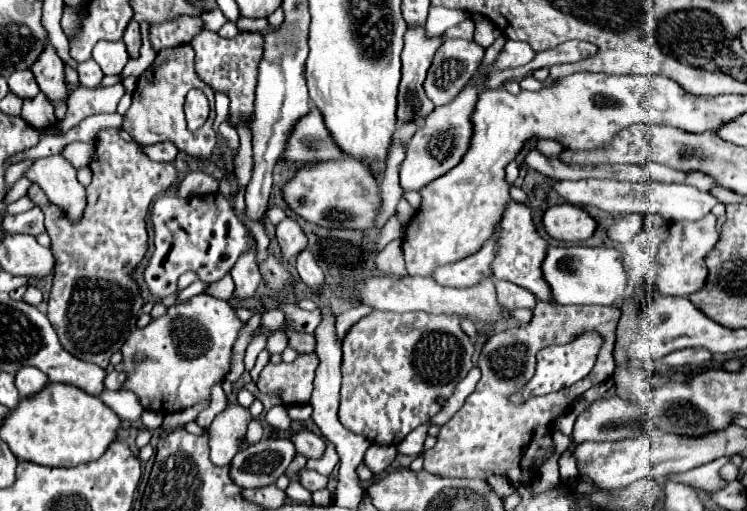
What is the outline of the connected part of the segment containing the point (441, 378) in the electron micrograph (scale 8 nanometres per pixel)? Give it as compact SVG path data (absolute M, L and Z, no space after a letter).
M372 312L348 330L342 340L342 352L340 422L350 432L366 436L370 442L398 446L416 426L438 414L442 410L442 402L452 396L456 382L466 378L472 368L474 344L462 332L456 316L428 316L424 312Z

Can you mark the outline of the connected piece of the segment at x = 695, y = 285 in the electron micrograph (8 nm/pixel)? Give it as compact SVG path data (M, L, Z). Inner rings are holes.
M710 212L702 220L690 222L690 220L680 220L670 224L666 240L660 244L654 264L656 264L656 288L664 296L690 296L692 292L700 290L704 286L704 280L708 276L704 256L714 248L718 242L718 232L716 232L716 216Z

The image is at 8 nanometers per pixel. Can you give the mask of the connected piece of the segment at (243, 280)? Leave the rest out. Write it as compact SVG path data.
M248 248L244 254L240 254L240 258L236 260L236 264L232 266L230 270L232 278L234 278L234 284L236 284L236 290L234 290L234 296L244 300L244 298L250 298L254 294L254 290L258 288L262 276L260 276L260 270L254 262L254 252Z

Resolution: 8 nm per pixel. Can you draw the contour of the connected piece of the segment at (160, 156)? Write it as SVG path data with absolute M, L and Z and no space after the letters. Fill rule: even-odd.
M170 140L160 142L160 144L152 144L148 148L142 148L152 160L160 160L160 162L174 162L174 158L178 156L178 148L176 144L172 144Z

